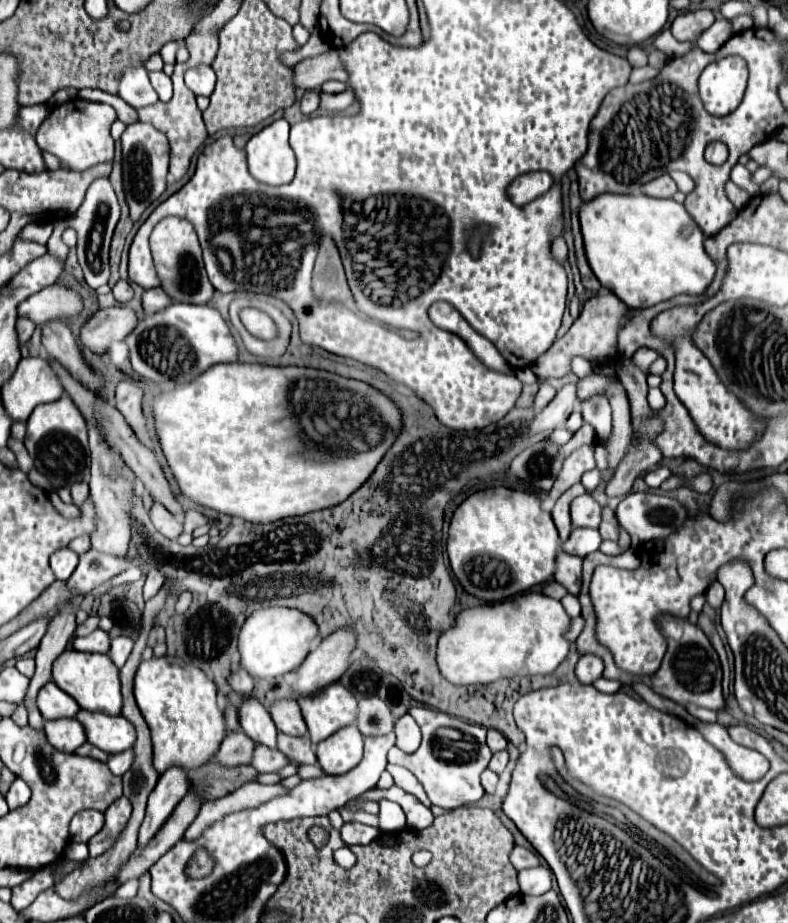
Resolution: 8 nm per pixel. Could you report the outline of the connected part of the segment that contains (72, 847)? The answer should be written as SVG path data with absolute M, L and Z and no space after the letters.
M70 842L68 848L66 848L66 852L64 852L64 858L82 862L82 860L88 858L88 846L86 844L78 844L78 842Z

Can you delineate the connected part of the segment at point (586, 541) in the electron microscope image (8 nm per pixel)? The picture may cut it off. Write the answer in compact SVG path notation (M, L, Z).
M574 528L570 538L562 544L562 550L574 556L588 556L590 552L596 552L600 546L602 538L598 534L598 530L590 530L590 528Z

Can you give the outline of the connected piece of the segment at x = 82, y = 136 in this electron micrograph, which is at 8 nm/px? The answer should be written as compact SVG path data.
M82 98L68 100L52 108L46 120L36 130L34 138L40 150L56 154L62 164L70 170L86 170L100 162L110 162L114 158L114 140L110 136L110 126L116 120L112 106L102 102L86 102Z

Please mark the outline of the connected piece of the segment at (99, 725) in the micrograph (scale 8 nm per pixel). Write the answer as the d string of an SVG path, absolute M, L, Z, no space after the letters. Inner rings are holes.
M80 710L76 720L82 722L88 742L108 754L118 754L126 748L132 748L136 742L134 726L122 716L106 716L102 712Z

